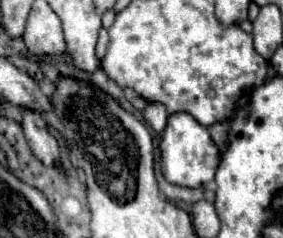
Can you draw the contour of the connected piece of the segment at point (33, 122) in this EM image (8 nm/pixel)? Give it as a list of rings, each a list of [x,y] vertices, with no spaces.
[[[24,109],[22,113],[22,129],[28,139],[28,145],[32,153],[44,163],[44,165],[58,165],[58,143],[50,135],[48,125],[44,121],[44,115],[40,111]]]

